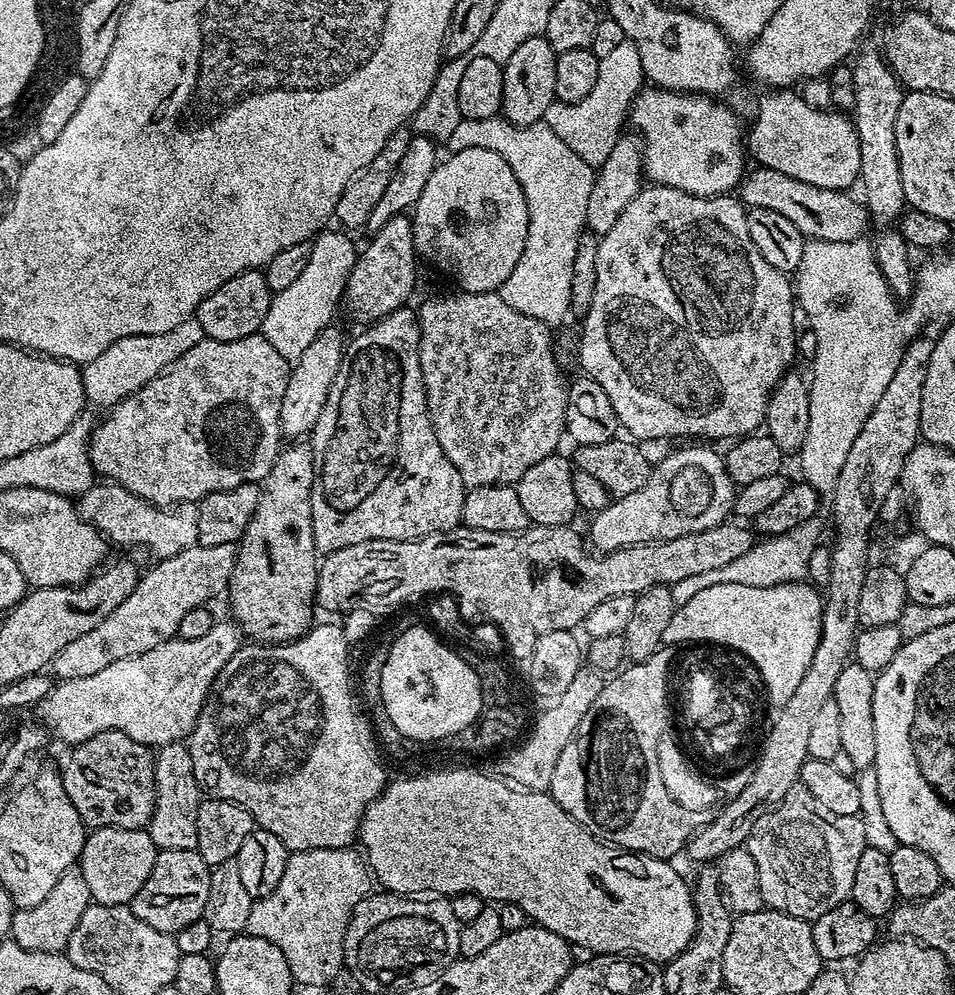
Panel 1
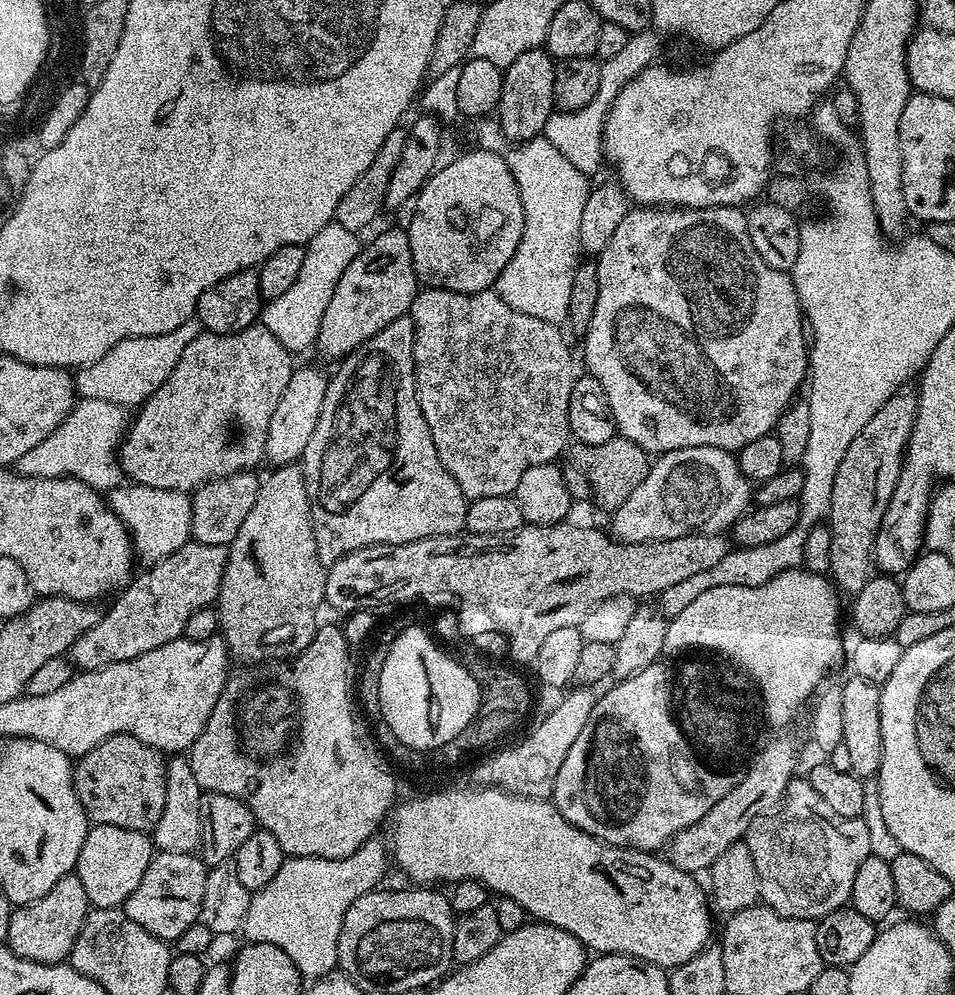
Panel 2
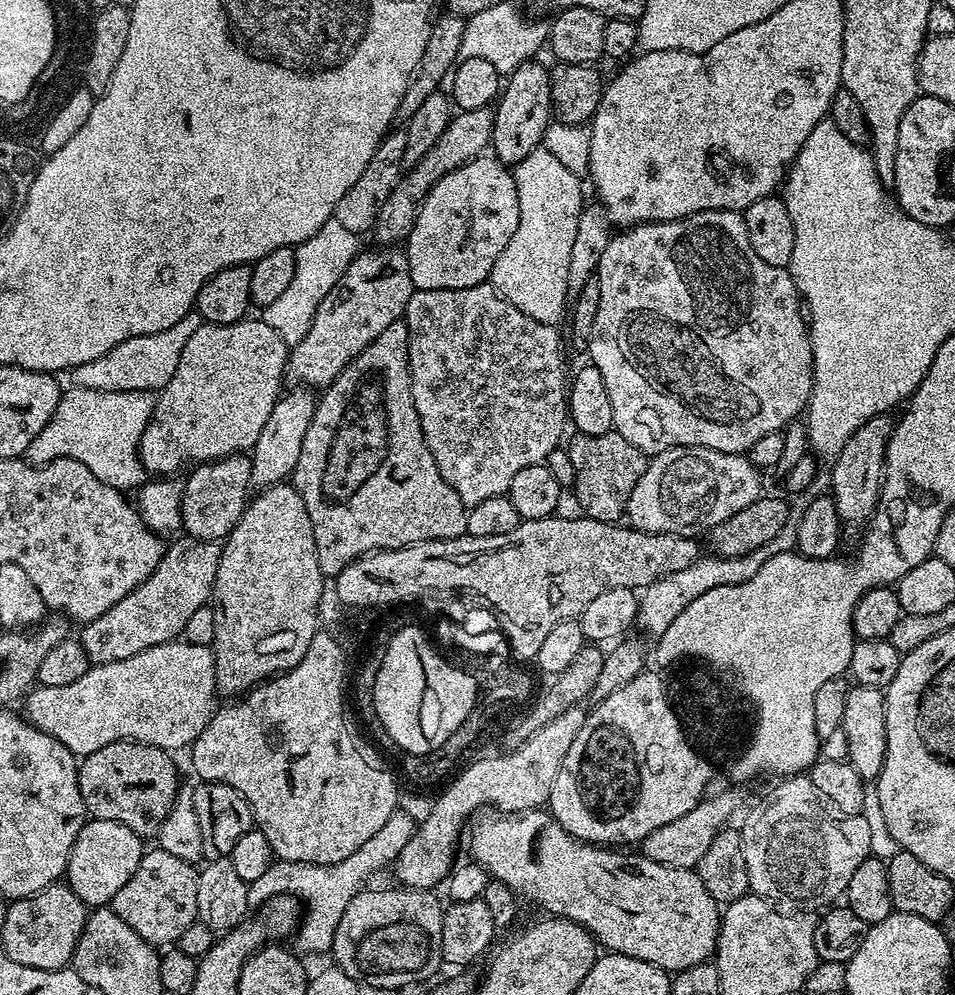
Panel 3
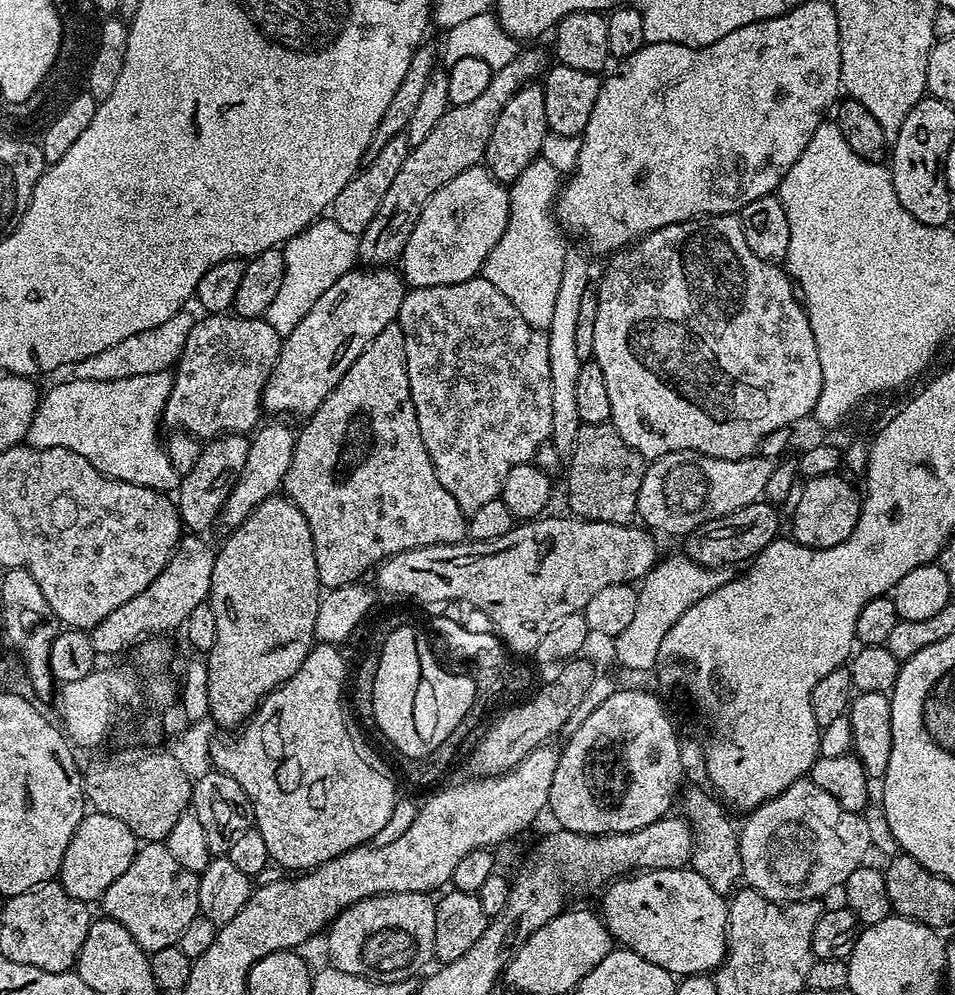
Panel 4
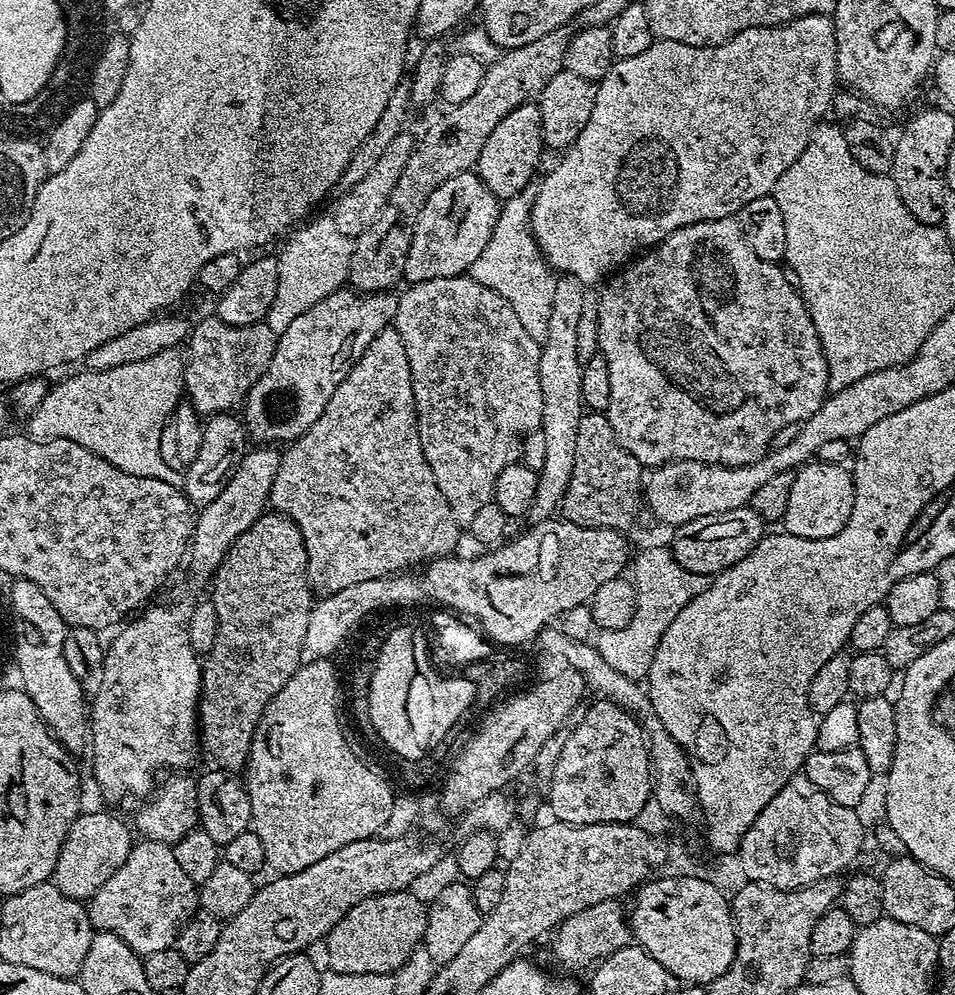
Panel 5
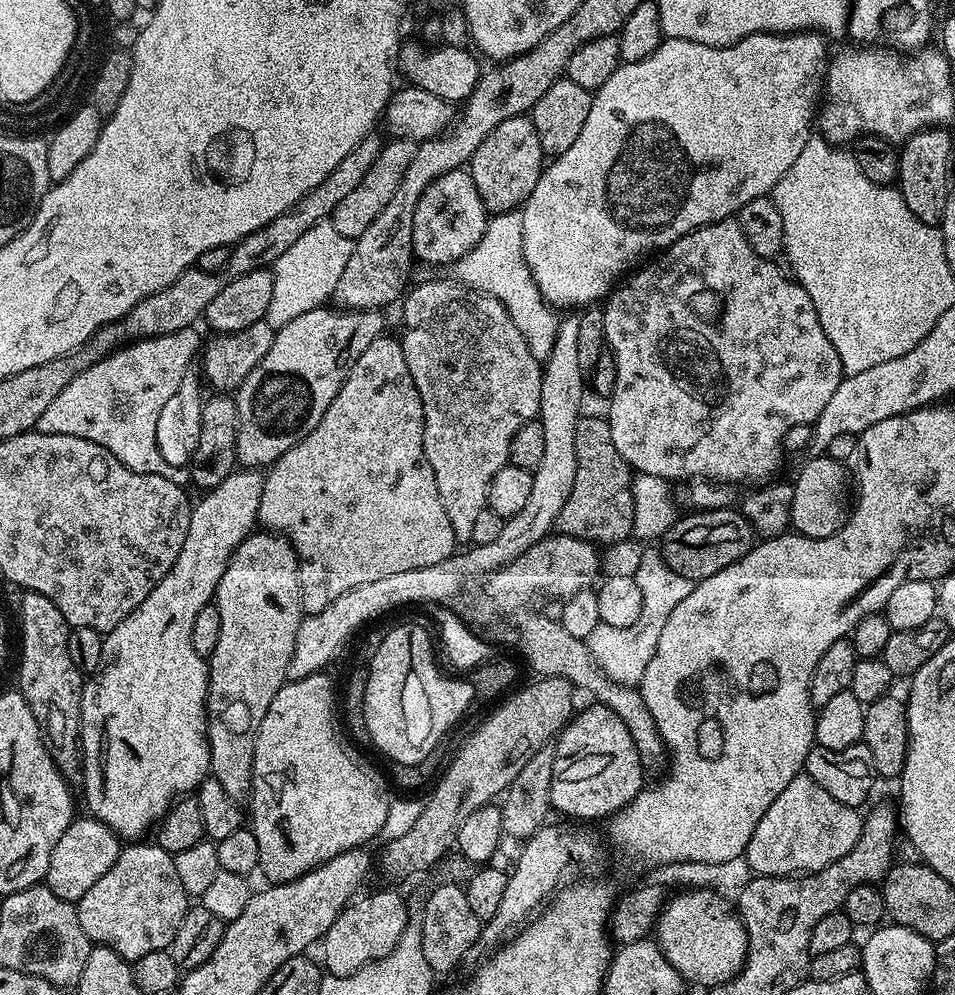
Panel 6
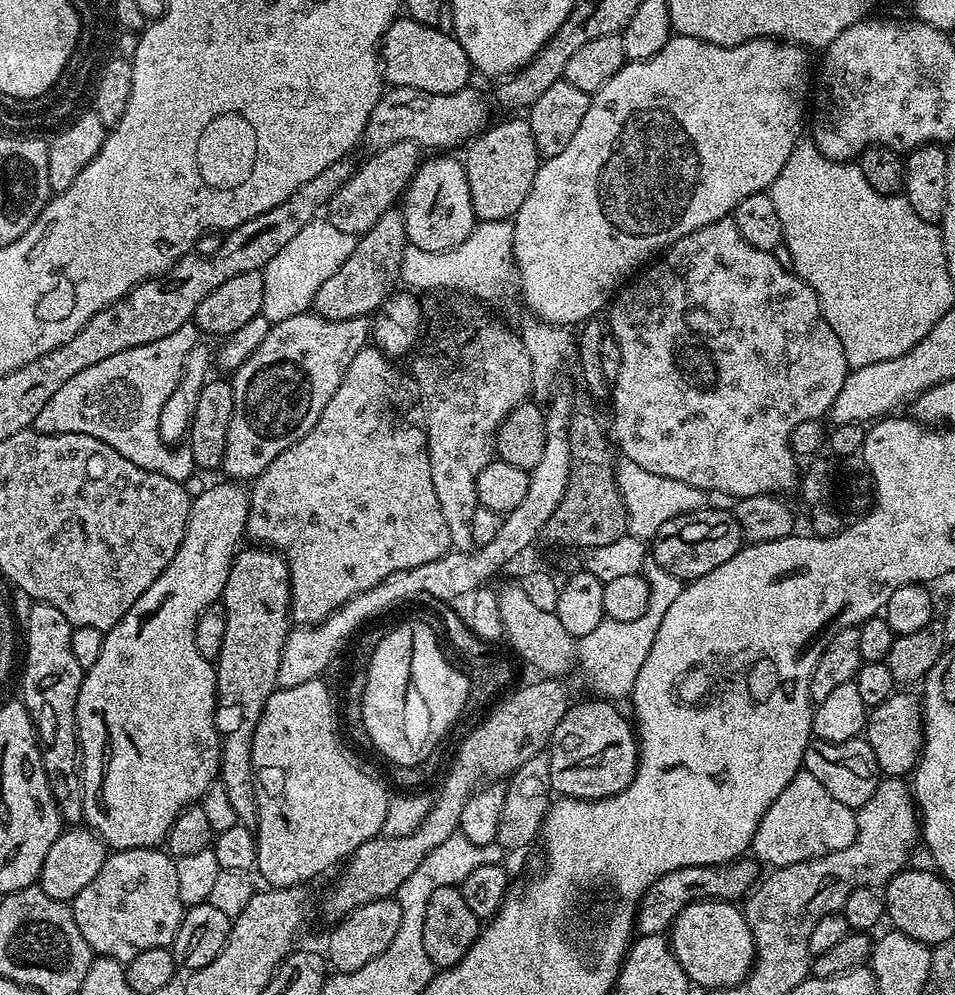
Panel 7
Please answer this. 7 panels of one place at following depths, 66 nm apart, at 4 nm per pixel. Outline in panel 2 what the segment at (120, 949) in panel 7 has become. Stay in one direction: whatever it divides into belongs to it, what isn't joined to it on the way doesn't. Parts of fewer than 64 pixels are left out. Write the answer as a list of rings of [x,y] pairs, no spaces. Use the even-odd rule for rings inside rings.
[[[157,851],[150,866],[146,866],[146,874],[142,874],[142,882],[138,882],[138,890],[124,900],[124,913],[134,918],[142,930],[150,930],[150,934],[162,941],[174,942],[199,921],[207,877],[208,868],[199,855]]]

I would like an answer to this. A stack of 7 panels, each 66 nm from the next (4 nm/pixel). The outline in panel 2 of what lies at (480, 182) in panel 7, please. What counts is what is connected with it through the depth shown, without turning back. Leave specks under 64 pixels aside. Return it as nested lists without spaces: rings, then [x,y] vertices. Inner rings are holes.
[[[543,47],[526,50],[514,58],[509,68],[503,69],[502,98],[498,109],[498,123],[502,134],[512,144],[521,144],[541,135],[546,118],[554,111],[554,74],[557,61]]]

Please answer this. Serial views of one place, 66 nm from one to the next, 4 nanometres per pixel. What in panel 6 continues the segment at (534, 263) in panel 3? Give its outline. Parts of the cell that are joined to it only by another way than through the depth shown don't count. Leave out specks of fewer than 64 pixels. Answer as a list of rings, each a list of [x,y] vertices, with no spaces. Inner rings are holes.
[[[522,211],[498,212],[489,219],[486,230],[477,244],[454,265],[455,279],[467,288],[490,294],[506,306],[510,318],[514,318],[514,326],[526,338],[526,346],[530,346],[530,354],[544,361],[554,350],[554,338],[558,334],[560,316],[553,305],[540,293],[538,282],[534,282],[534,274],[526,260],[522,246]]]

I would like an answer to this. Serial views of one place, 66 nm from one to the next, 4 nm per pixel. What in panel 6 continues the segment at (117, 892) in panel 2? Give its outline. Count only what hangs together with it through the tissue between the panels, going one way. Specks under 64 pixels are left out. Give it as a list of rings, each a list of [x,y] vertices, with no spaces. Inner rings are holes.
[[[95,818],[73,819],[72,824],[66,826],[62,838],[58,838],[54,854],[50,854],[50,866],[46,870],[43,883],[54,894],[58,894],[58,898],[73,902],[80,900],[82,894],[86,894],[86,890],[90,890],[90,886],[94,886],[94,882],[98,882],[98,878],[102,878],[102,874],[110,870],[110,866],[114,866],[120,856],[121,847],[121,837],[102,821]]]

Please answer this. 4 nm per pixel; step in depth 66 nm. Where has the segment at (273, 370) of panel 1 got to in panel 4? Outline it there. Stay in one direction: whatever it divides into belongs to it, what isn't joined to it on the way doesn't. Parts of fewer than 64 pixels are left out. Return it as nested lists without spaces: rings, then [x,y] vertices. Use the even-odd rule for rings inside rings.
[[[208,314],[197,319],[190,338],[174,368],[170,398],[164,407],[163,423],[172,428],[185,428],[192,436],[201,436],[201,441],[215,440],[229,434],[248,434],[261,423],[264,387],[280,357],[282,338],[261,318],[242,318],[235,314]]]

